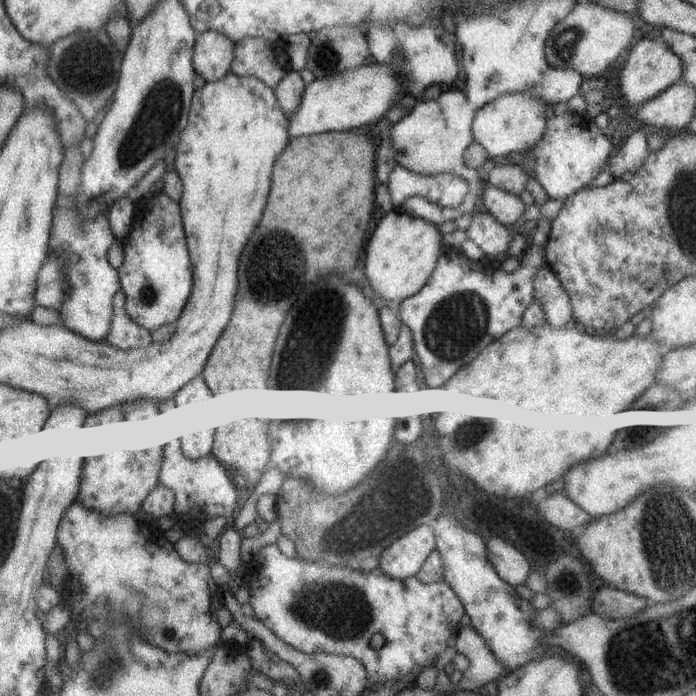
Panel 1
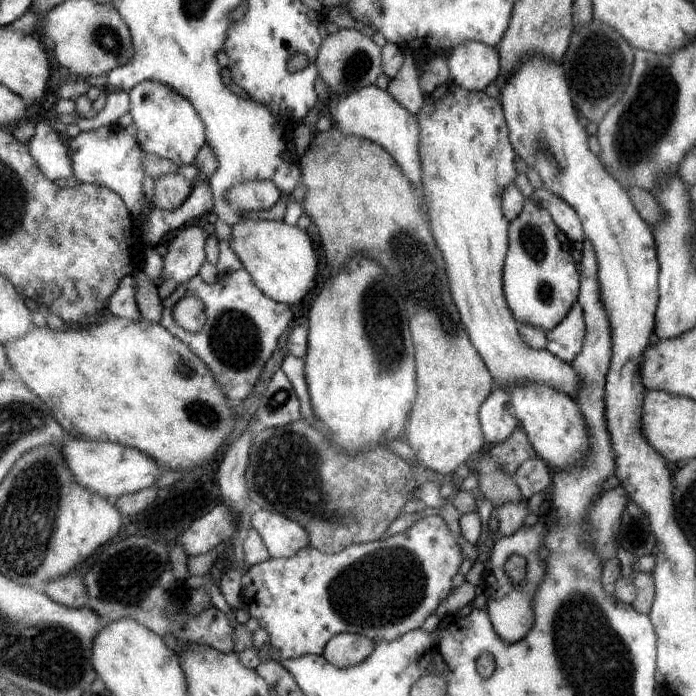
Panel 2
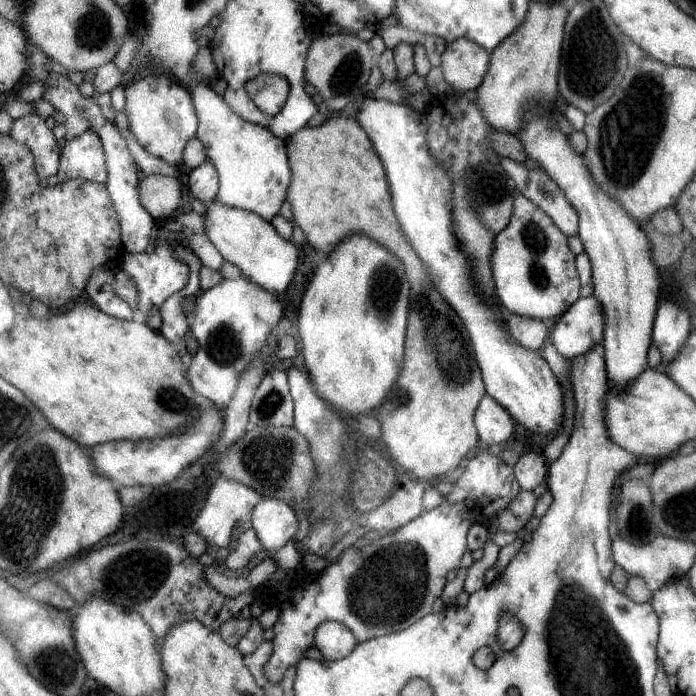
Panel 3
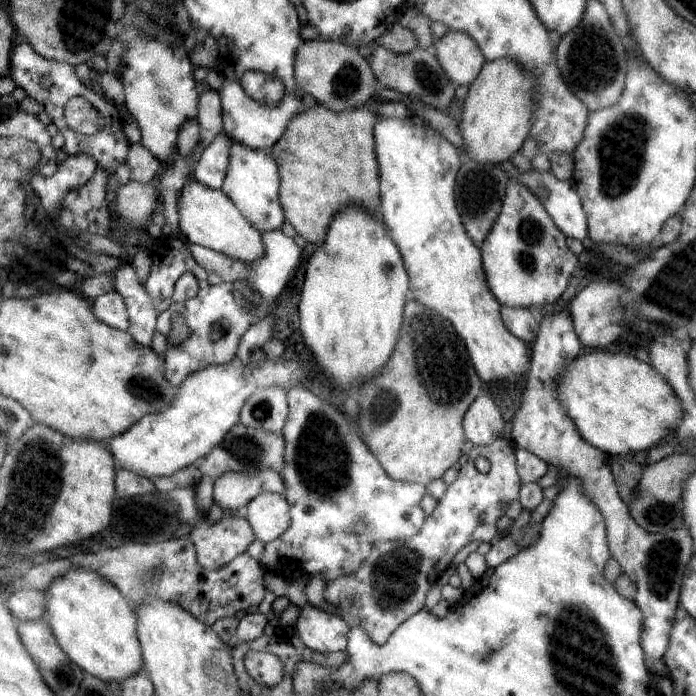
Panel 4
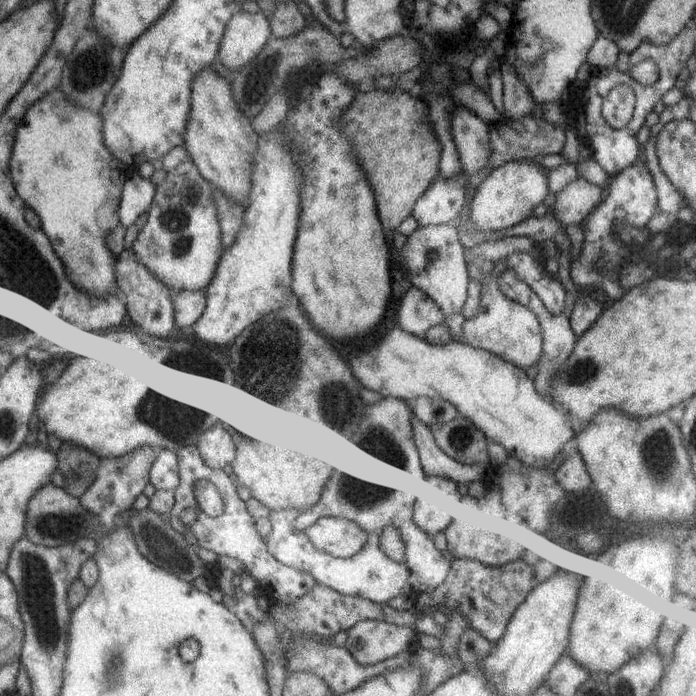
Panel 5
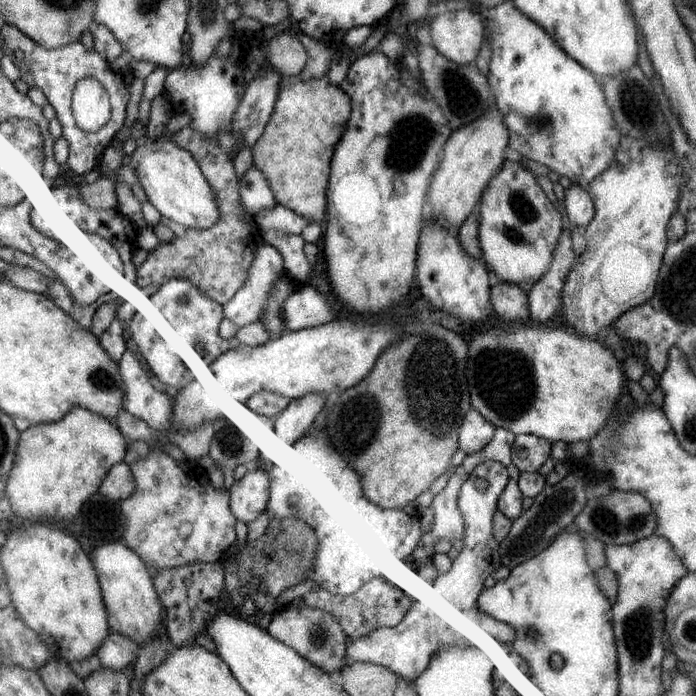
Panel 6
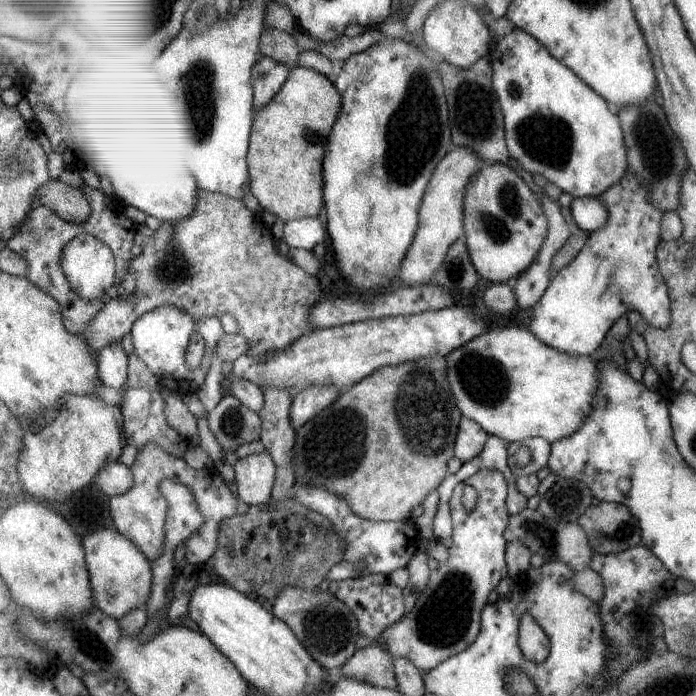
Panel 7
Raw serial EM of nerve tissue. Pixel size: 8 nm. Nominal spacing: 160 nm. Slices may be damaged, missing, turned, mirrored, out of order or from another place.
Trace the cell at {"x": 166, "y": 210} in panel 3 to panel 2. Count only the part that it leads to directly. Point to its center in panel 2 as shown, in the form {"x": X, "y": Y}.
{"x": 172, "y": 190}

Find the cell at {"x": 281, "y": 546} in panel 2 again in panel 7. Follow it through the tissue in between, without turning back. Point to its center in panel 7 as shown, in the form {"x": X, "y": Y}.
{"x": 255, "y": 475}

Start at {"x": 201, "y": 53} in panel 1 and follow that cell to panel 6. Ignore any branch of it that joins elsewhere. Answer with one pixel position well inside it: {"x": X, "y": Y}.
{"x": 459, "y": 34}

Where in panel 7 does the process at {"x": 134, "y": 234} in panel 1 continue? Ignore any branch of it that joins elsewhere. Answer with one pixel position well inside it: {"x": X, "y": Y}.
{"x": 506, "y": 224}

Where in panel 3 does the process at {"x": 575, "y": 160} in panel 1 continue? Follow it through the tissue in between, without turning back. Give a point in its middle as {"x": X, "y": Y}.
{"x": 85, "y": 157}

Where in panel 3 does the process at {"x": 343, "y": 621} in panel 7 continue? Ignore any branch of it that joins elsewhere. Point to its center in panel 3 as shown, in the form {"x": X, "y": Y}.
{"x": 336, "y": 641}

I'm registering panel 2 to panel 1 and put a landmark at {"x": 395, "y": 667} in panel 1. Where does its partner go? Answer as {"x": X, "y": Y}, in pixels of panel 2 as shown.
{"x": 301, "y": 656}

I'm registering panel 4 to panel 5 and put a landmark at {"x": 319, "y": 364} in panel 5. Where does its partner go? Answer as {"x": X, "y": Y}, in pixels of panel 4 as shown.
{"x": 381, "y": 375}

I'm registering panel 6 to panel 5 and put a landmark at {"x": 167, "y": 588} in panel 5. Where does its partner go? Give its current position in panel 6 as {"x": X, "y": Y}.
{"x": 528, "y": 575}

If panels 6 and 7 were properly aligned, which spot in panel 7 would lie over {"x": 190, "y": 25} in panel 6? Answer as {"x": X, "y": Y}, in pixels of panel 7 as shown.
{"x": 183, "y": 32}

